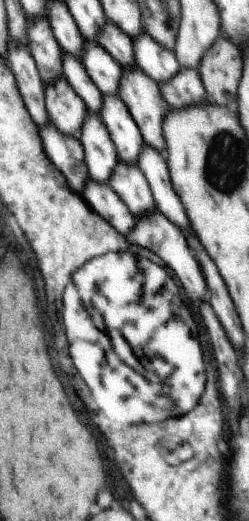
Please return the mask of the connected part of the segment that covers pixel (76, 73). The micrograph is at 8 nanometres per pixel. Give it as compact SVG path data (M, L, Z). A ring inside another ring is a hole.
M62 52L61 72L69 86L84 102L87 113L98 113L101 108L102 94L87 76L81 61L73 55Z

